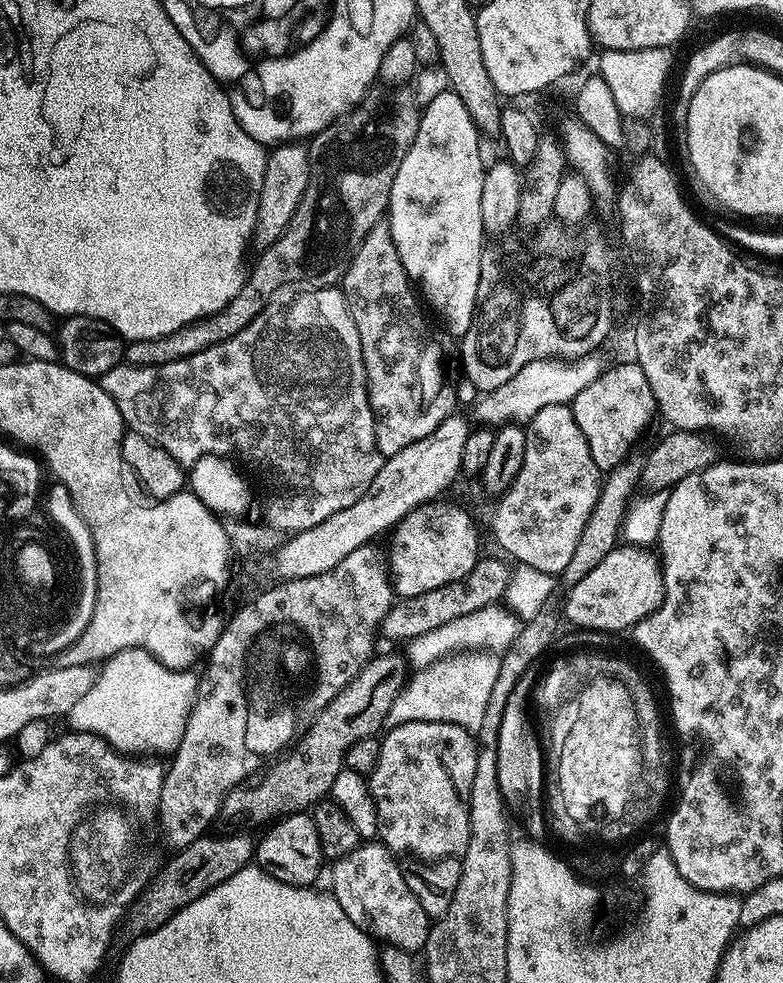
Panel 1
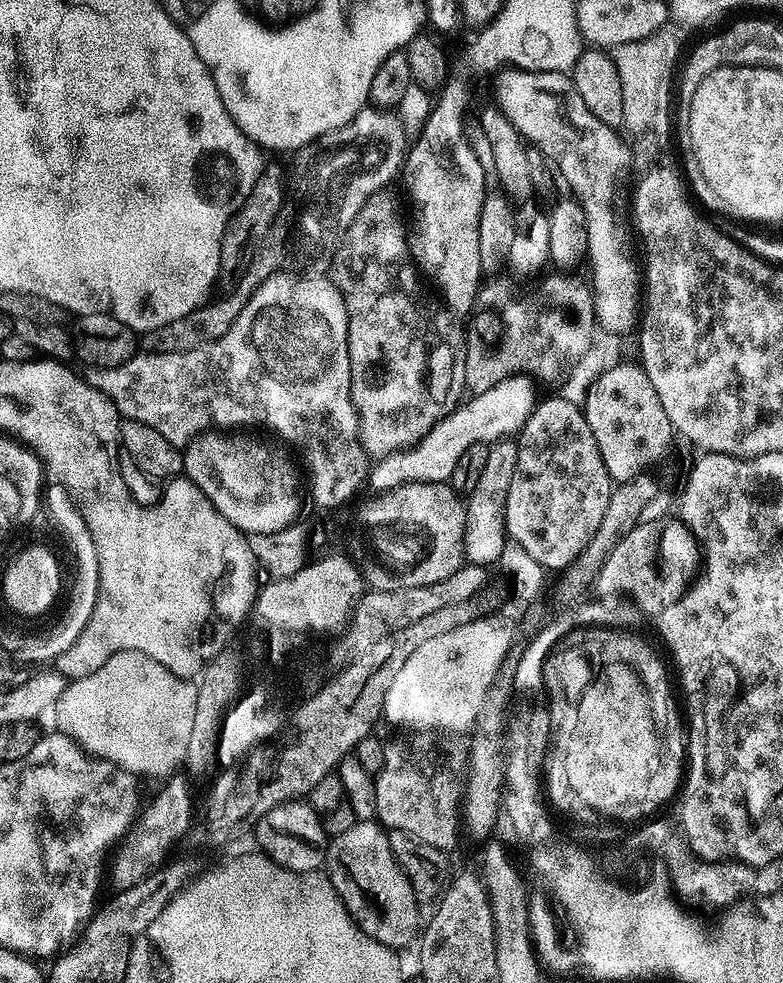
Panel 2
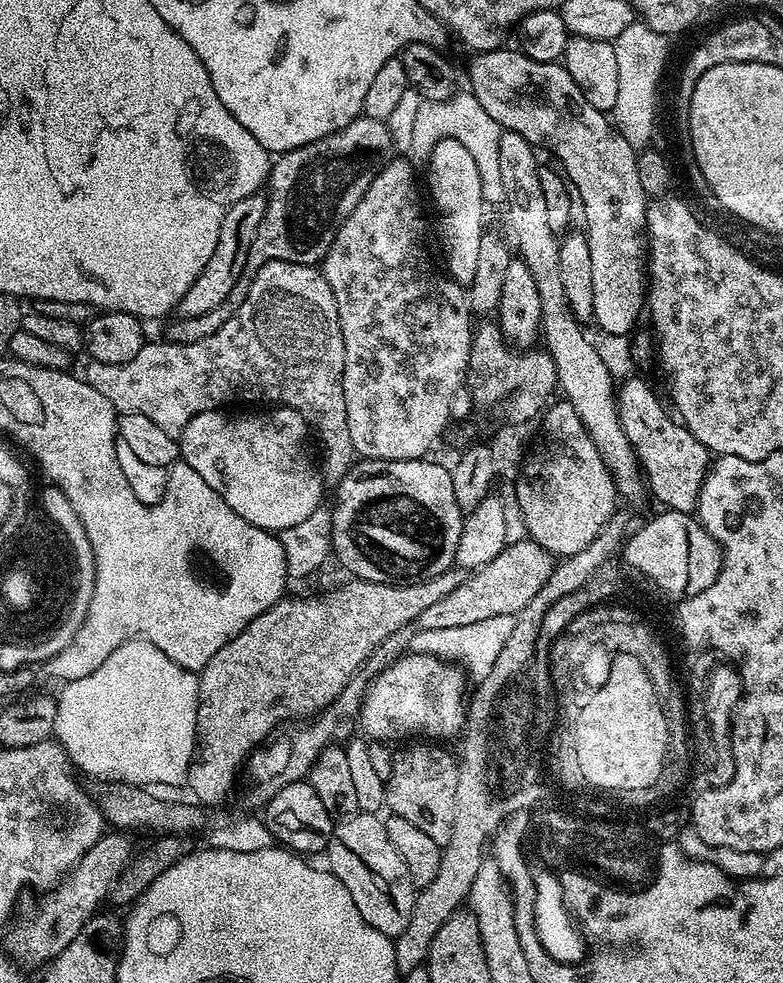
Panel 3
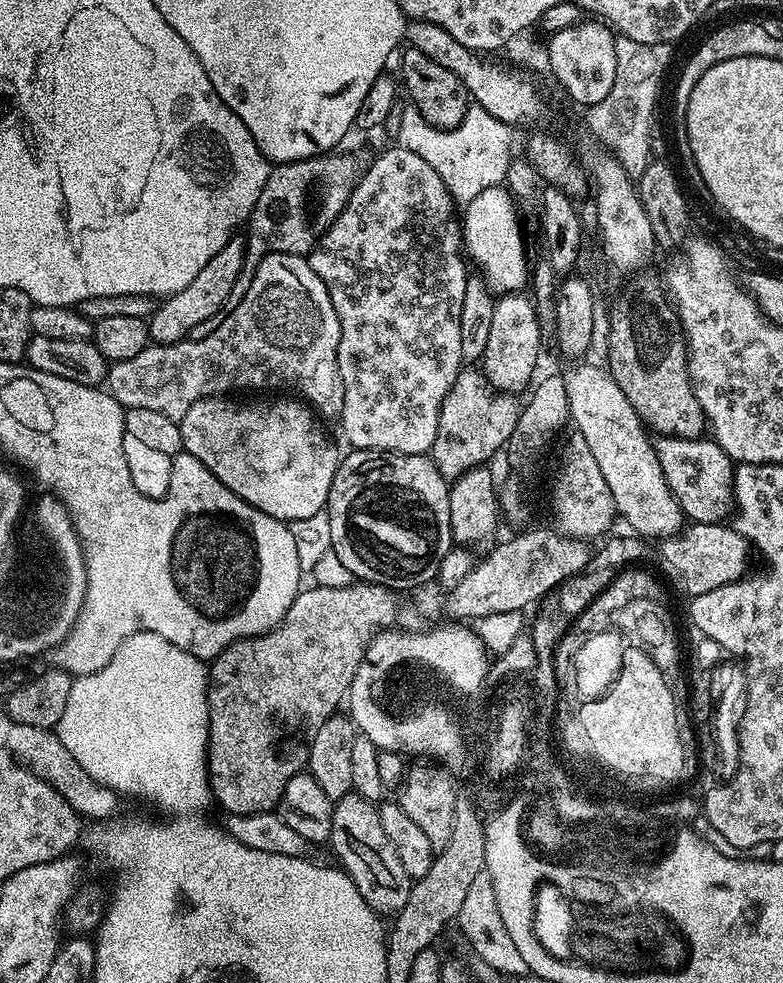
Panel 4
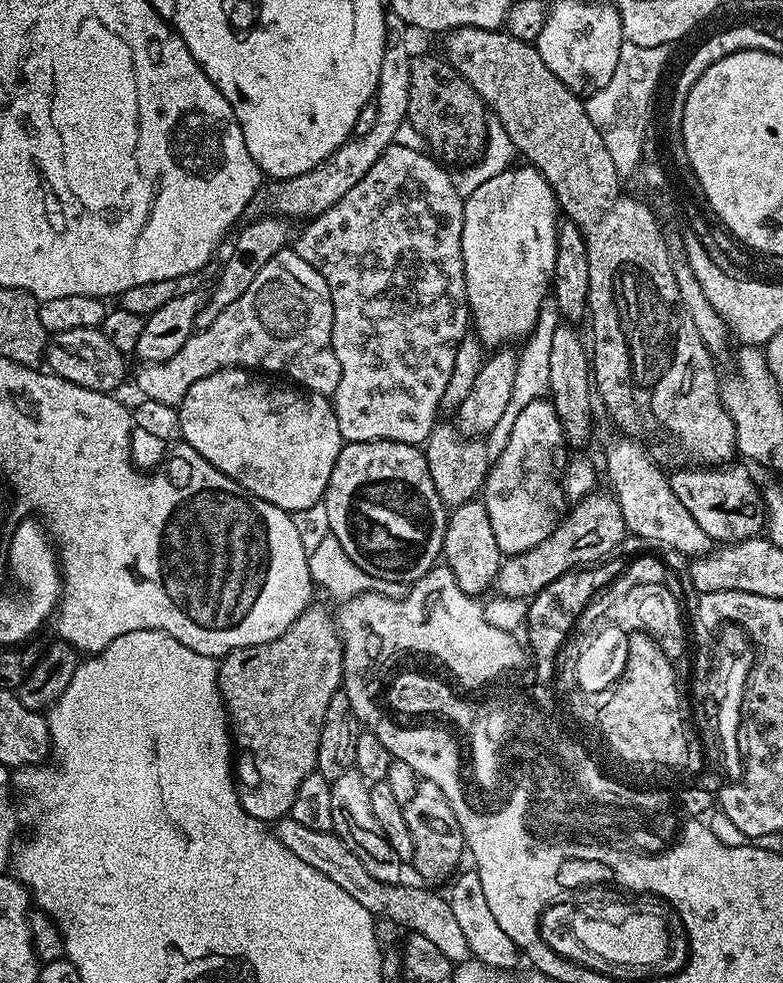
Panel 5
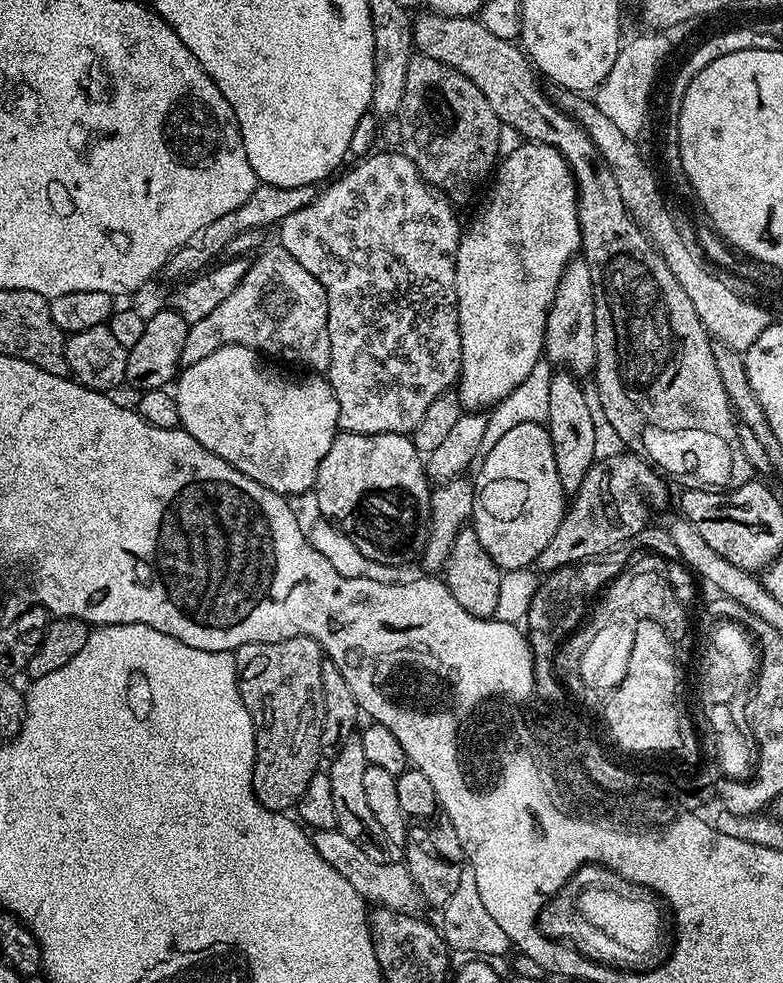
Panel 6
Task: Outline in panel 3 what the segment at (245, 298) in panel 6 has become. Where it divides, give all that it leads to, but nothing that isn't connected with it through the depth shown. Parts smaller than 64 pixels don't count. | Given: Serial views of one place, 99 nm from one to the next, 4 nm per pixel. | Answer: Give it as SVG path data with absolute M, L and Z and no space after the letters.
M275 260L266 266L262 266L262 270L258 270L258 274L254 278L254 282L250 286L250 290L246 294L246 302L242 302L242 306L238 306L236 313L223 324L214 334L210 334L210 338L202 338L202 342L194 342L193 344L169 344L161 342L161 344L145 343L142 350L138 350L138 354L134 354L134 358L130 358L130 362L126 363L102 363L97 360L88 362L84 379L94 390L98 390L100 394L108 402L117 413L123 414L146 414L146 418L153 419L158 422L158 426L162 426L162 430L178 434L186 426L186 422L190 422L190 418L194 418L194 414L202 414L219 409L227 400L236 400L240 395L244 396L273 396L276 402L281 405L296 408L304 419L308 421L311 431L320 435L320 444L324 447L324 464L322 460L322 475L325 481L339 482L348 469L354 463L354 453L352 443L350 442L350 426L346 422L346 398L342 390L342 378L344 377L344 347L342 346L342 326L338 322L338 306L334 294L330 290L330 286L326 282L323 271L319 267L311 264L291 264L290 262L282 262Z

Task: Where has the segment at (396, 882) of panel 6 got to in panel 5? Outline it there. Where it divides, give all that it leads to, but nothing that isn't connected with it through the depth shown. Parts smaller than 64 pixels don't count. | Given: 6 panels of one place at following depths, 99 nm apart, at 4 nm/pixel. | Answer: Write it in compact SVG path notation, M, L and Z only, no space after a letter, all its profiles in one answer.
M291 818L275 821L274 831L278 842L282 842L282 846L286 846L286 850L290 850L294 858L302 858L306 866L314 866L314 870L326 874L330 882L342 886L342 890L346 890L350 898L362 902L366 910L370 910L377 917L388 915L394 923L430 938L430 942L434 942L434 946L438 946L438 950L442 950L442 954L446 954L450 961L469 959L468 943L454 919L454 910L450 910L447 899L443 895L440 897L436 890L428 886L411 888L407 882L378 882L378 878L374 878L374 874L370 874L370 870L366 870L366 866L362 866L358 858L354 858L354 850L350 850L350 846L346 846L346 842L342 842L342 838L338 838L333 831L309 830L302 826L302 822L294 822Z

